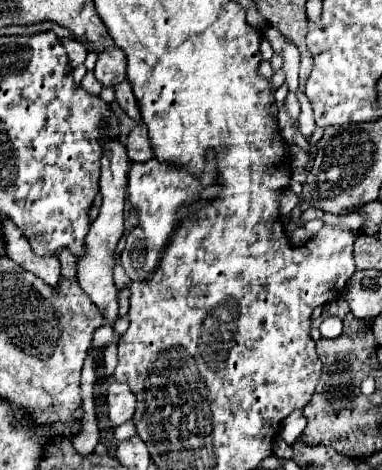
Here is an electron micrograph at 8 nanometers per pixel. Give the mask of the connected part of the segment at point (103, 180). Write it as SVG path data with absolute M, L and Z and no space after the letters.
M106 127L100 129L102 141L102 175L100 175L100 191L102 191L102 207L96 217L96 221L90 225L90 231L84 241L84 255L78 257L78 281L82 289L90 295L90 299L96 303L100 313L104 315L106 323L114 323L118 319L118 303L116 303L116 287L112 281L112 255L116 249L118 239L124 233L124 201L126 201L126 173L130 167L130 159L126 155L124 145L118 139L110 139L104 135Z

